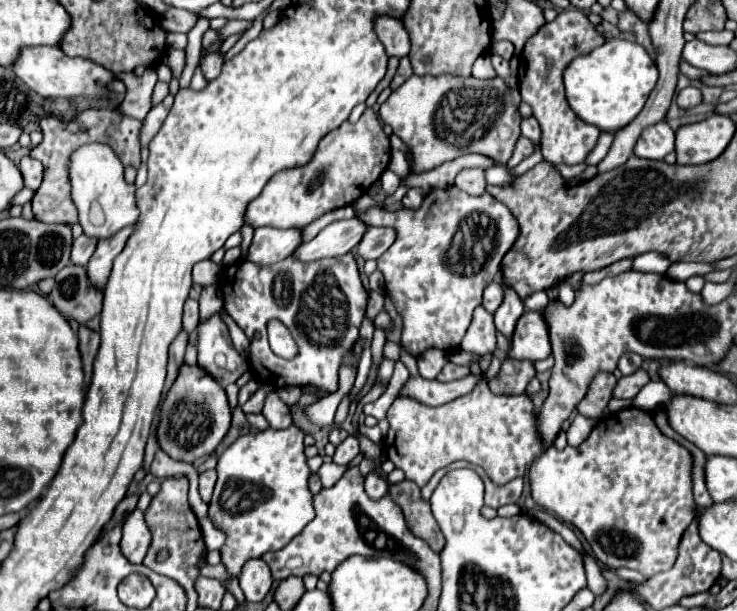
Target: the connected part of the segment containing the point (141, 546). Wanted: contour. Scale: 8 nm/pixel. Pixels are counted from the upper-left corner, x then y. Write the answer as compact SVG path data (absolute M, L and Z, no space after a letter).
M134 509L124 521L120 549L130 563L142 563L148 545L150 545L150 533L144 521L144 513L140 509Z

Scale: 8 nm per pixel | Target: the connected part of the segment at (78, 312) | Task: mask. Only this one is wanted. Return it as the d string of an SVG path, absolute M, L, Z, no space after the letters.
M68 263L56 275L56 287L52 289L52 303L70 321L80 325L88 323L102 309L102 293L88 285L86 269Z

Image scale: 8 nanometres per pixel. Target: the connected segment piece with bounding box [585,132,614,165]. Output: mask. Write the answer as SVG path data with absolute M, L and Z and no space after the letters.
M602 132L596 147L592 150L590 155L586 158L585 163L587 165L598 165L602 159L607 155L612 142L614 139L614 134L608 132Z

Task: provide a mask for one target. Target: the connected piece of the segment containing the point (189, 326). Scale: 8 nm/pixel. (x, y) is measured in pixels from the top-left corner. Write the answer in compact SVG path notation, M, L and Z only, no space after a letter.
M188 299L186 305L184 305L184 319L182 319L182 325L184 325L184 331L186 333L192 333L200 323L200 317L198 317L198 301L196 299Z

